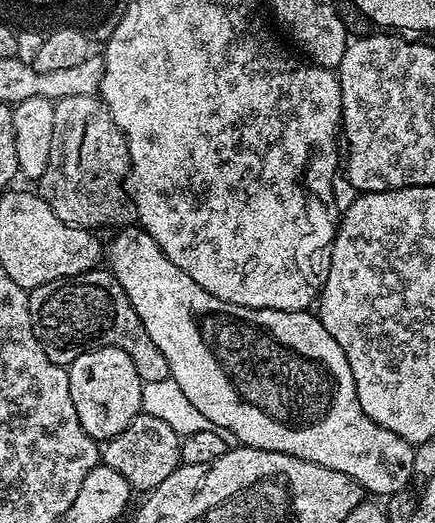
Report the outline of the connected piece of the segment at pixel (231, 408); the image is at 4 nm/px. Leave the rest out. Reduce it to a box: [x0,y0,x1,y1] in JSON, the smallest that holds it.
[105,225,415,495]

